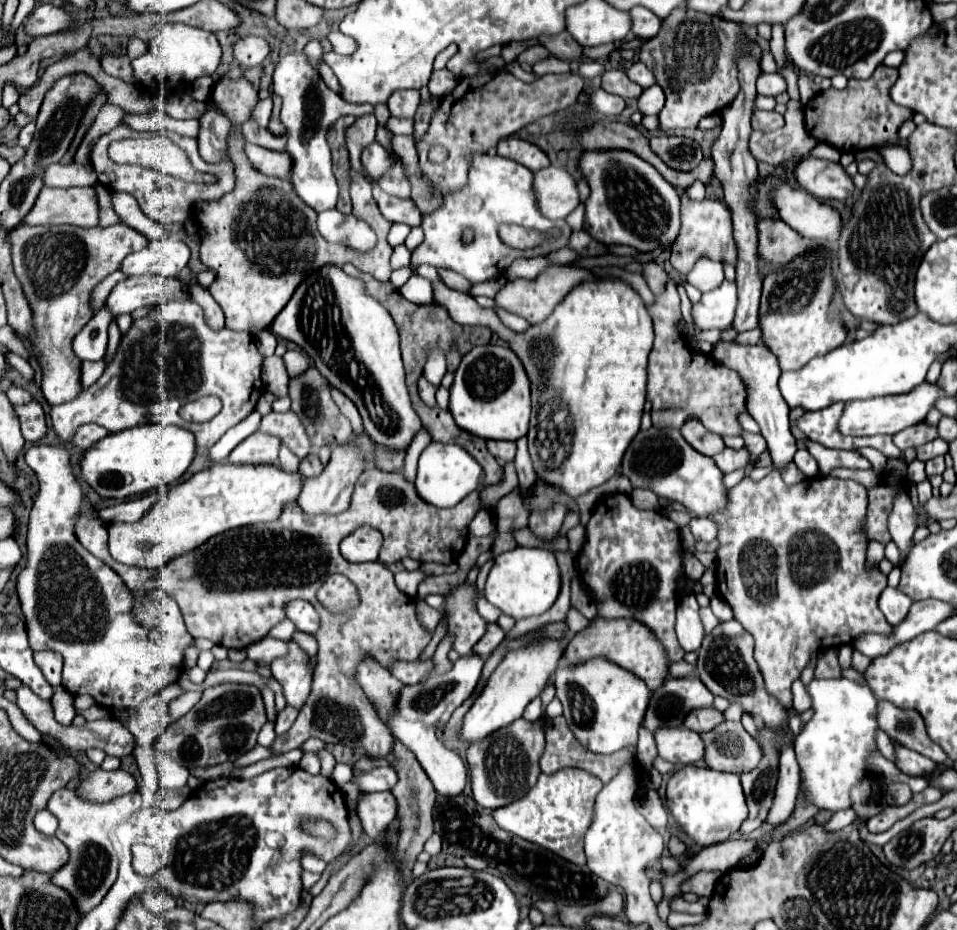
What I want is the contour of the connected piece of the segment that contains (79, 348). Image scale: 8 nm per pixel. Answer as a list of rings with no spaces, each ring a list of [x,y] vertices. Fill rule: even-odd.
[[[101,307],[101,311],[75,335],[73,351],[81,361],[99,361],[105,357],[109,323],[111,315],[105,307]]]

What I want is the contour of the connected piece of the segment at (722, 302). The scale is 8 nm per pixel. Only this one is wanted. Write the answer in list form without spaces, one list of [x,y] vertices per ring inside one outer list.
[[[723,281],[721,287],[703,293],[701,301],[693,305],[693,319],[695,325],[703,331],[707,329],[725,329],[735,319],[737,309],[737,283],[735,281]]]

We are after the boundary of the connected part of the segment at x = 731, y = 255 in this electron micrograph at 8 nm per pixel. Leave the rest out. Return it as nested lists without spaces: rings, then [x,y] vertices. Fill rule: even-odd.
[[[681,197],[681,231],[671,247],[671,265],[679,273],[687,275],[701,255],[707,255],[713,261],[727,261],[727,263],[735,265],[737,245],[733,241],[731,213],[729,213],[727,205],[723,205],[719,201],[711,201],[711,199],[691,201],[691,199]]]

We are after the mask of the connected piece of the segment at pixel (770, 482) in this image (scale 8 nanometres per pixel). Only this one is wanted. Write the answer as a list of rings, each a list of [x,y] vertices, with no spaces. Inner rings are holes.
[[[771,471],[759,483],[745,477],[729,489],[727,509],[711,517],[719,525],[717,539],[721,543],[717,549],[717,591],[731,605],[735,619],[753,635],[755,661],[759,663],[767,691],[787,709],[791,709],[791,683],[801,675],[813,651],[829,649],[831,645],[841,647],[863,633],[891,633],[893,629],[877,609],[877,599],[887,587],[887,577],[879,569],[865,569],[867,541],[859,533],[865,509],[867,489],[857,481],[815,477],[813,481],[805,479],[797,485],[785,485],[781,475]],[[759,601],[783,601],[781,619],[773,607],[767,611]]]

